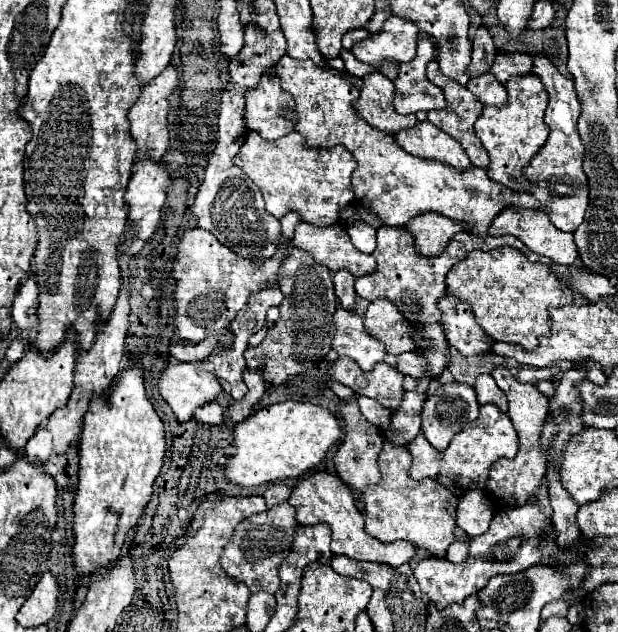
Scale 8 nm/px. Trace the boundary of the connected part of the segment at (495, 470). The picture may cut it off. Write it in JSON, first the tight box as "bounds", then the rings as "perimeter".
{"bounds":[484,368,548,506],"perimeter":[[[496,368],[492,376],[494,376],[498,388],[508,398],[508,406],[510,406],[508,416],[514,424],[516,434],[518,434],[520,448],[518,448],[518,454],[516,454],[514,460],[500,460],[492,466],[490,478],[488,478],[488,484],[486,484],[484,492],[488,494],[488,498],[494,506],[508,504],[508,502],[516,502],[518,506],[524,506],[526,500],[540,488],[542,478],[546,474],[546,466],[548,466],[546,460],[544,460],[544,454],[540,452],[540,430],[542,430],[542,422],[548,414],[548,400],[546,400],[546,396],[542,396],[538,392],[536,386],[520,384],[510,374],[510,370],[506,370],[506,368]]]}

